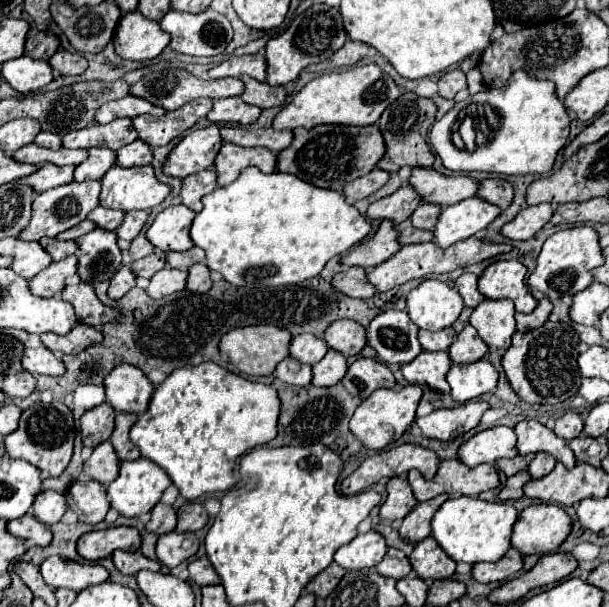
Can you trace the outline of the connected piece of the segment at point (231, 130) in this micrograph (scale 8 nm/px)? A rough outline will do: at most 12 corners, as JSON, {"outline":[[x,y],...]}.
{"outline":[[223,127],[225,143],[281,151],[293,131]]}

